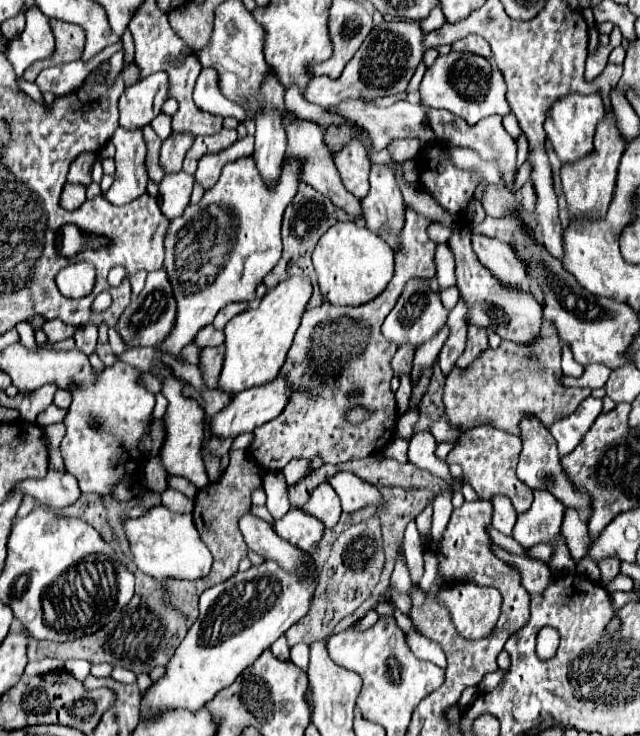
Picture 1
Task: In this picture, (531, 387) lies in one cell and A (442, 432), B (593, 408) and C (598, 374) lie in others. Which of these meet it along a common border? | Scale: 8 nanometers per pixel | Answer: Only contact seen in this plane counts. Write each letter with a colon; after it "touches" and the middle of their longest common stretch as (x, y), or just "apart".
A: touches (451, 424)
B: touches (572, 413)
C: touches (572, 387)

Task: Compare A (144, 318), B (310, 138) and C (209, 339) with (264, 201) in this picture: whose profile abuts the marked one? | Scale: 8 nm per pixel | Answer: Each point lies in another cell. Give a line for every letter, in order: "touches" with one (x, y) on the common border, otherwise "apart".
A: touches (174, 307)
B: touches (302, 163)
C: touches (201, 329)

